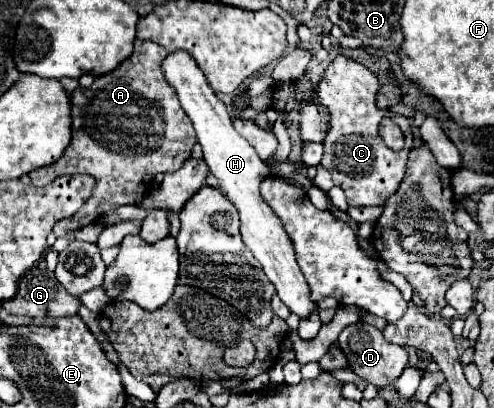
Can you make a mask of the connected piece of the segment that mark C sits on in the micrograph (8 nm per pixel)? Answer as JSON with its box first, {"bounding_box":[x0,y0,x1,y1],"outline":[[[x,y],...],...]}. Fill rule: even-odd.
{"bounding_box":[317,56,413,206],"outline":[[[335,56],[325,68],[317,86],[319,102],[331,112],[331,130],[323,144],[323,166],[333,174],[335,186],[341,186],[345,190],[349,206],[383,206],[387,198],[397,192],[405,176],[407,154],[413,148],[413,132],[407,118],[397,116],[391,110],[379,110],[375,106],[377,90],[377,76],[369,68],[347,56]],[[383,118],[391,118],[403,130],[403,150],[393,152],[381,140],[377,128]]]}

